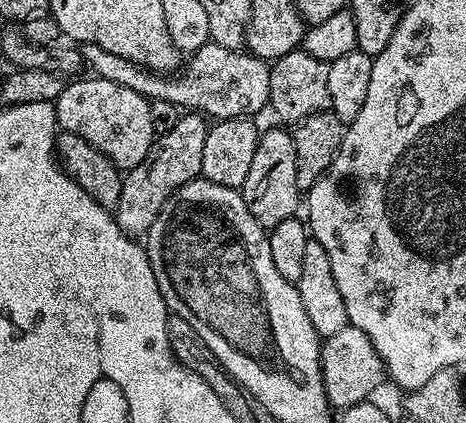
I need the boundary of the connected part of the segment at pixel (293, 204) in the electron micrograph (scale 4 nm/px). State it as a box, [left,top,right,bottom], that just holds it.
[241,128,301,231]

